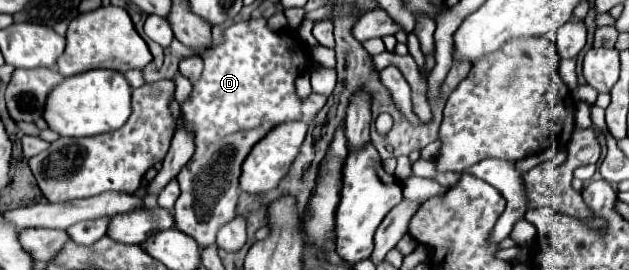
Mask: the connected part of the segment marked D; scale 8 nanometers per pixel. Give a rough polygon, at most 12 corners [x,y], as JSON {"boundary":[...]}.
{"boundary":[[267,19],[229,25],[181,103],[193,159],[175,225],[199,247],[237,213],[249,151],[309,123],[309,47]]}

